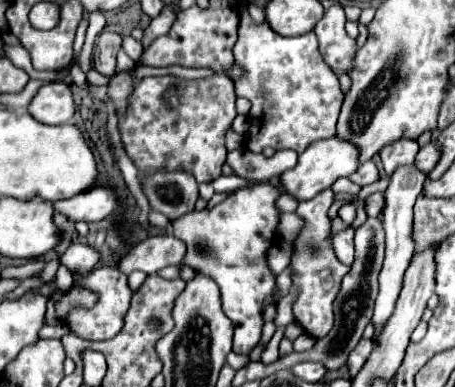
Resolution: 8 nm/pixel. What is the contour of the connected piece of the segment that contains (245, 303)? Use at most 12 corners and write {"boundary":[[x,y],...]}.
{"boundary":[[235,190],[171,224],[185,264],[209,274],[234,328],[261,340],[281,190]]}

